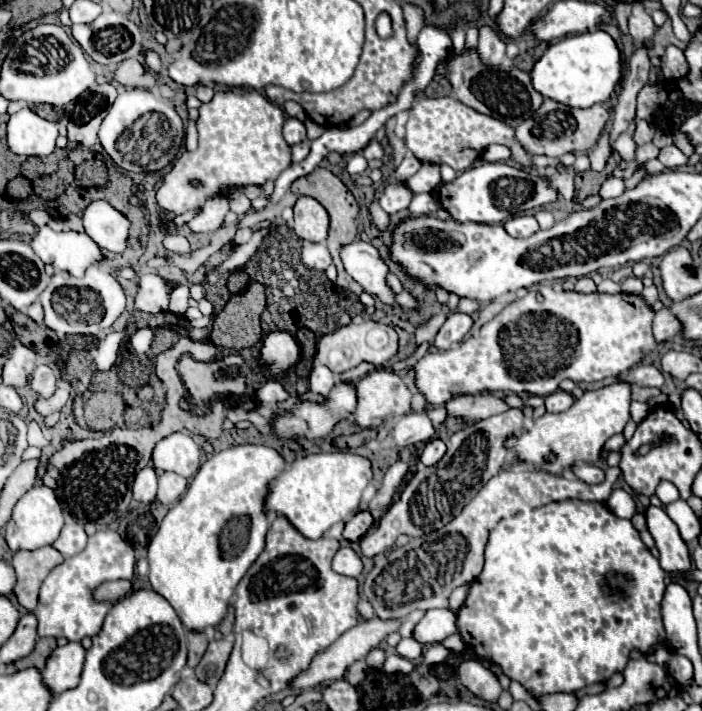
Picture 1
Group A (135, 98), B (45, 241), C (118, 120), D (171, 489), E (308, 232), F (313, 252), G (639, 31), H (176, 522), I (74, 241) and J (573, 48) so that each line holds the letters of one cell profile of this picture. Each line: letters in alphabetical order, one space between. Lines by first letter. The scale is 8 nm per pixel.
A C
B I
D
E
F
G
H
J

